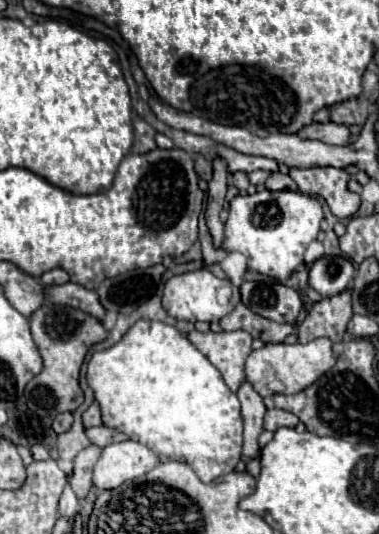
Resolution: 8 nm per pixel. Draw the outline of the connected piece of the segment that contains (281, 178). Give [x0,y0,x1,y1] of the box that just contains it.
[265,173,297,191]

